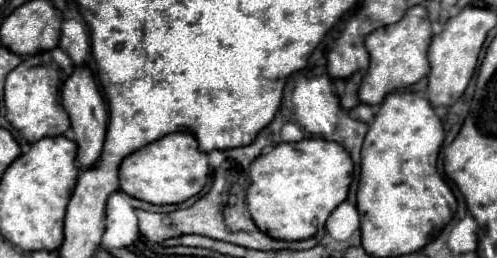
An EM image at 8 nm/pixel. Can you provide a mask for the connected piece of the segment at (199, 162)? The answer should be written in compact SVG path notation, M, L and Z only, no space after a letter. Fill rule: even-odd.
M175 132L147 144L127 156L119 166L119 189L149 204L181 204L201 192L207 182L207 154L197 150L197 140L187 132Z

